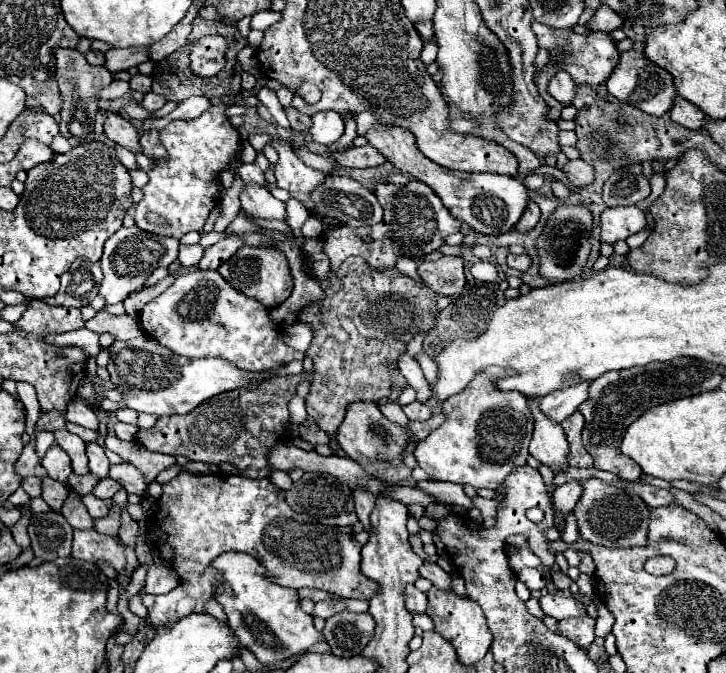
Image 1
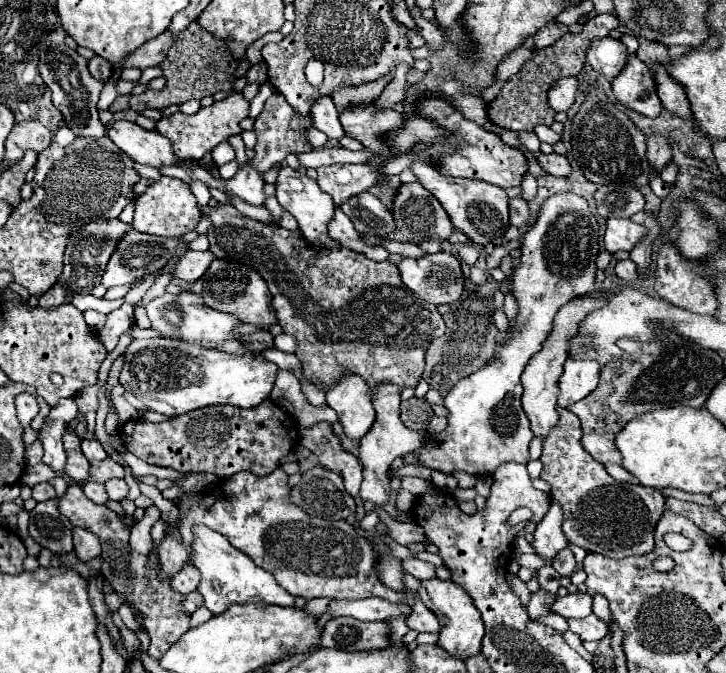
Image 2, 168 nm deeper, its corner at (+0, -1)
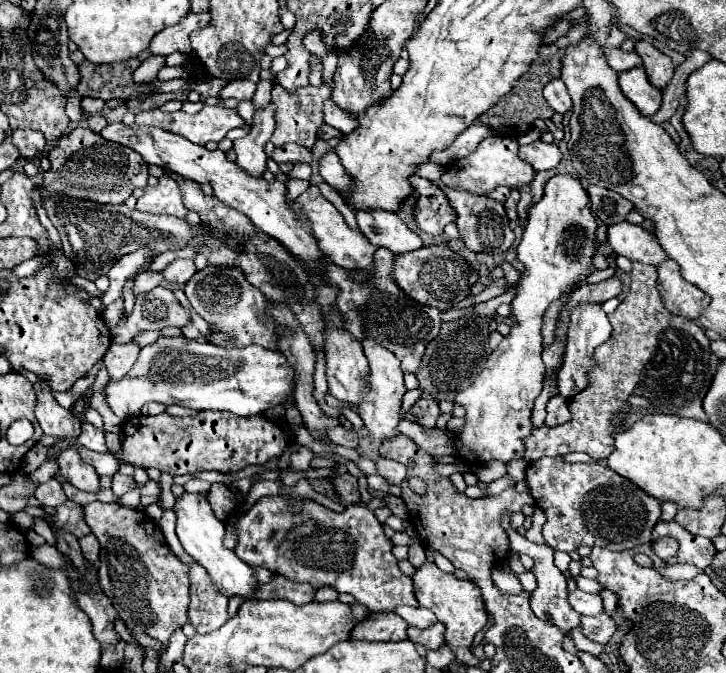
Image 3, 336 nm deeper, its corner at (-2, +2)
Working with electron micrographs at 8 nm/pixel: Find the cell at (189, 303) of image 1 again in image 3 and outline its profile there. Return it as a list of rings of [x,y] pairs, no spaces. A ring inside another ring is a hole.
[[[154,287],[152,291],[136,295],[136,303],[126,323],[110,330],[112,343],[129,343],[142,331],[158,331],[162,327],[184,327],[188,313],[182,309],[174,293],[166,287]]]

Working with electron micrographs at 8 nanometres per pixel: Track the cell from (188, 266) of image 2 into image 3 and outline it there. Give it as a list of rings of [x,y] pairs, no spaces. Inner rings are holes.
[[[174,259],[164,271],[164,279],[170,281],[170,283],[178,283],[178,285],[184,285],[192,275],[196,273],[196,267],[194,267],[194,261],[192,259]]]

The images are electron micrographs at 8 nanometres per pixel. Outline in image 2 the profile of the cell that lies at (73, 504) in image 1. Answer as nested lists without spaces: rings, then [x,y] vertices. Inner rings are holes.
[[[74,526],[72,534],[74,534],[74,552],[82,562],[100,556],[102,546],[100,546],[100,538],[94,532],[86,532],[86,528]]]

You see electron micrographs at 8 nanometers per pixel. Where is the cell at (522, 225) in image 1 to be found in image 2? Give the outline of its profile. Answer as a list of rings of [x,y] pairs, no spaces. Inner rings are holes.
[[[512,198],[510,200],[510,224],[514,224],[516,228],[524,228],[528,226],[528,218],[530,218],[528,202],[524,198]]]

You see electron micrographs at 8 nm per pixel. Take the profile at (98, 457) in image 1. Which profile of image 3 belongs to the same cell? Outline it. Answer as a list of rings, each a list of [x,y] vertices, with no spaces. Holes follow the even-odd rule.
[[[82,421],[82,433],[78,437],[78,445],[94,449],[94,451],[100,451],[100,453],[108,453],[106,439],[104,439],[104,429],[96,429],[88,421]]]

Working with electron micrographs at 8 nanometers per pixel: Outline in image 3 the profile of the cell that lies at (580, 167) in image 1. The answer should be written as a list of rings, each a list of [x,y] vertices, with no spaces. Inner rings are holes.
[[[534,141],[530,145],[522,145],[520,147],[520,157],[530,163],[536,171],[546,171],[546,169],[554,169],[560,159],[562,153],[558,149],[558,145],[554,143],[544,143],[544,141]]]

